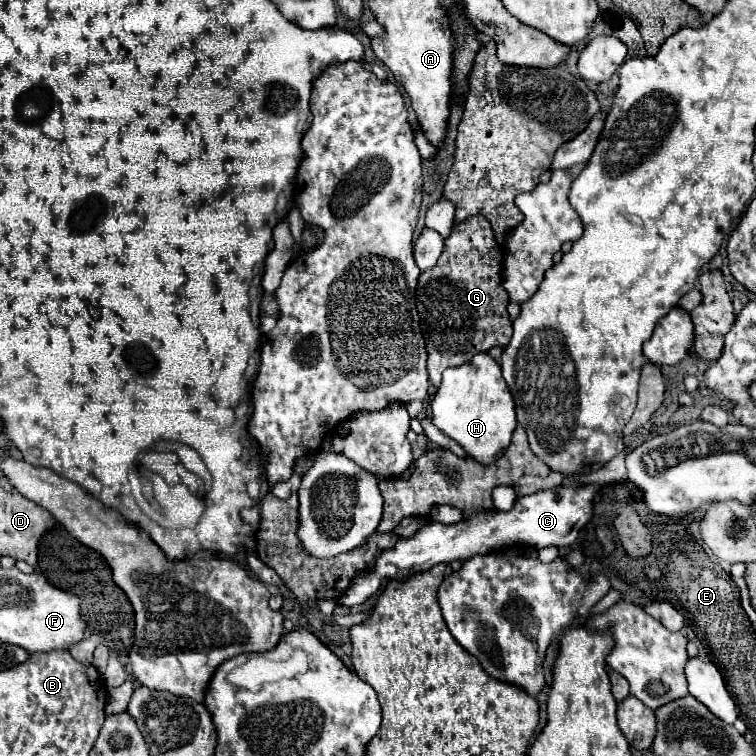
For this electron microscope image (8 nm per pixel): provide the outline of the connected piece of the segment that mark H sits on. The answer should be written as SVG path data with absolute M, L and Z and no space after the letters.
M481 353L461 367L447 369L443 373L443 383L431 401L433 425L457 441L467 455L483 465L491 465L501 457L501 453L509 447L517 425L513 397L509 395L507 383L501 379L499 363L487 353Z

